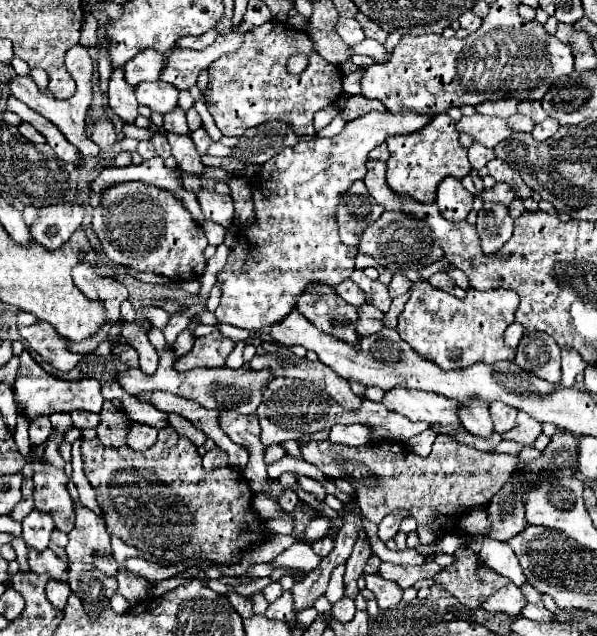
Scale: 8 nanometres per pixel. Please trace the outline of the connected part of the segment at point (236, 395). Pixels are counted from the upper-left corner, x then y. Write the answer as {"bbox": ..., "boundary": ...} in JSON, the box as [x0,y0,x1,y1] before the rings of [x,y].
{"bbox":[113,327,273,415],"boundary":[[[151,327],[149,331],[149,341],[151,345],[157,349],[159,353],[159,367],[153,375],[145,375],[139,369],[123,369],[123,371],[115,371],[113,381],[117,381],[129,395],[139,395],[143,391],[167,391],[167,393],[175,393],[179,397],[185,399],[193,399],[197,403],[201,403],[205,409],[215,409],[215,411],[225,411],[225,409],[233,409],[239,411],[243,415],[251,415],[257,411],[261,399],[263,399],[263,391],[267,387],[269,381],[273,381],[273,373],[271,369],[261,369],[255,371],[251,367],[239,367],[239,369],[229,369],[229,367],[195,367],[191,371],[175,371],[171,367],[171,353],[173,349],[165,343],[165,337],[161,333],[159,327]]]}

